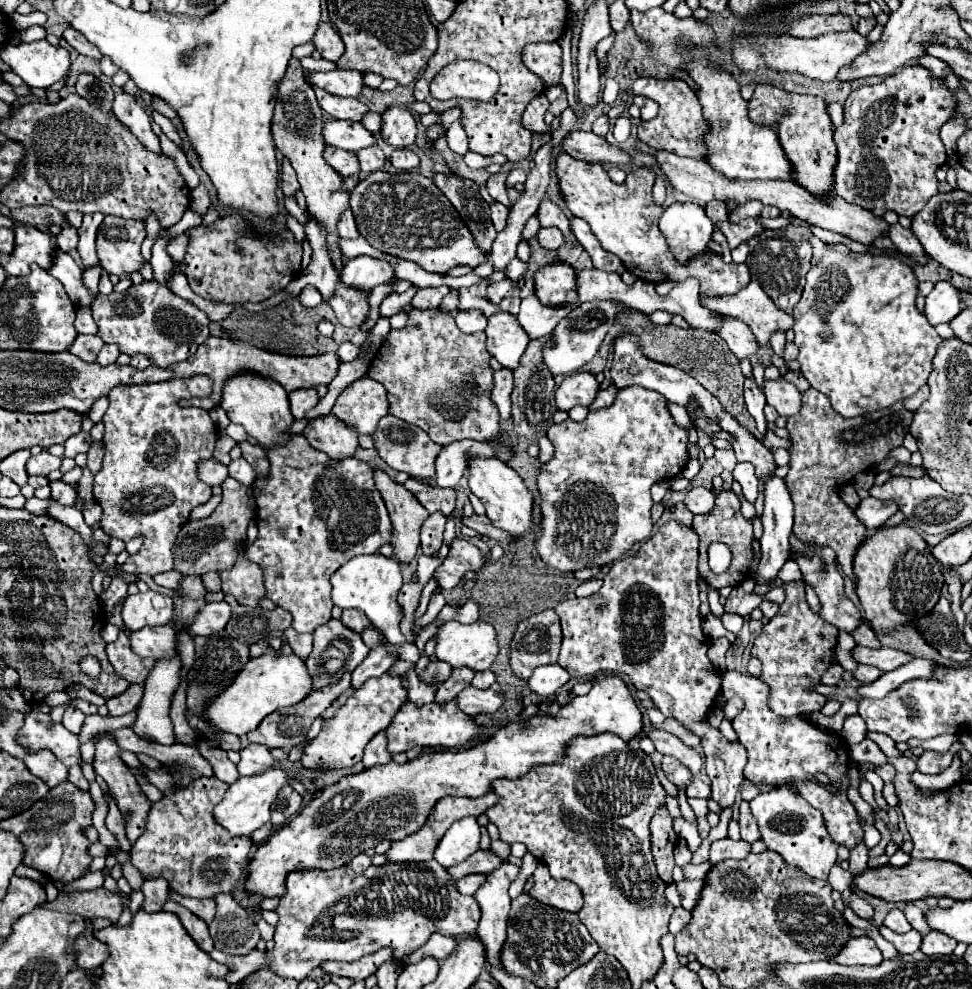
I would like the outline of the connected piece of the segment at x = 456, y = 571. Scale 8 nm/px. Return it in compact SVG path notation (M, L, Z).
M454 538L450 544L450 554L444 558L444 562L436 568L434 580L440 588L454 588L460 584L460 578L468 570L478 570L484 562L484 552L470 544L464 538Z

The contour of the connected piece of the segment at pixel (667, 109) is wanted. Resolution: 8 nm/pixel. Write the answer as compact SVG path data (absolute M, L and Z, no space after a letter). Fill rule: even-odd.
M639 78L631 89L633 96L648 96L660 104L660 112L654 120L638 124L638 140L656 148L668 150L678 156L692 156L702 160L706 156L706 148L702 144L702 136L706 132L706 122L702 116L702 106L696 100L694 90L684 80L656 80L656 78Z

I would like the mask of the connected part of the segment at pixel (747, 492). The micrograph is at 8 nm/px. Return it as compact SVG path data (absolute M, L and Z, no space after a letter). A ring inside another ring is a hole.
M738 462L732 476L742 486L742 492L746 496L746 500L754 502L756 496L758 496L758 478L754 474L754 466L746 464L746 462Z

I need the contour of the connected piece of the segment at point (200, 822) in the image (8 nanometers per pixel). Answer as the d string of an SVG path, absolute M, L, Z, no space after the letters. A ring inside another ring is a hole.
M196 778L184 790L164 796L160 802L152 804L146 818L146 828L130 850L132 866L138 868L144 874L144 878L158 878L158 876L166 878L172 892L178 892L188 898L200 900L200 898L214 898L216 894L222 892L232 894L236 882L248 868L254 842L250 836L230 836L230 832L226 832L212 816L216 804L222 800L228 788L230 786L218 778Z

